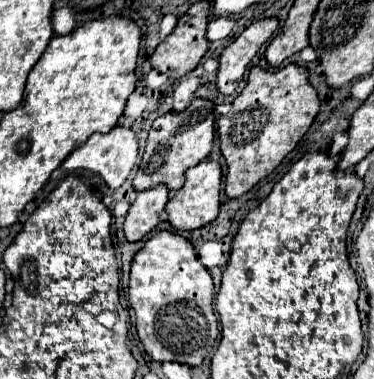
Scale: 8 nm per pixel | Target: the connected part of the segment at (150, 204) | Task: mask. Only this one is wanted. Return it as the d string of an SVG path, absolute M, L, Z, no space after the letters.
M166 186L138 192L138 198L130 206L124 220L124 234L128 242L138 242L156 228L156 224L160 222L160 212L164 210L168 198L170 192L166 190Z

